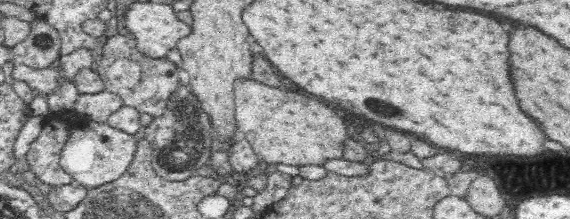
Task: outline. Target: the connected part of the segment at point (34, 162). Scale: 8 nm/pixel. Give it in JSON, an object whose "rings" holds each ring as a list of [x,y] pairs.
{"rings":[[[46,116],[43,129],[27,152],[28,168],[46,184],[61,187],[72,182],[72,177],[60,166],[60,150],[70,132],[68,117]]]}

